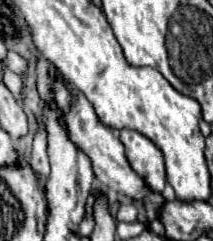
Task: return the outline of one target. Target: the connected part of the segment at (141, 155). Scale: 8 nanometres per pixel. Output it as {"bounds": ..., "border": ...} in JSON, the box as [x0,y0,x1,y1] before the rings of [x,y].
{"bounds":[121,129,165,191],"border":[[[133,129],[121,131],[121,143],[125,145],[127,159],[133,167],[133,171],[145,179],[145,183],[153,191],[163,191],[165,187],[165,165],[163,165],[163,153],[141,133]]]}

